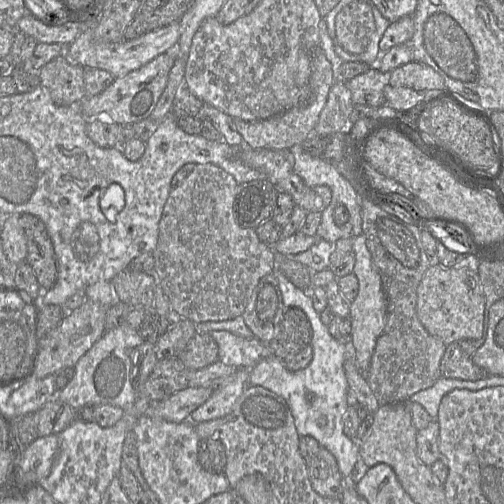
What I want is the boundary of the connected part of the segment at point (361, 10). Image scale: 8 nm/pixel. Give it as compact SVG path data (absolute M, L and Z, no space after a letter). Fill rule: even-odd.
M352 1L336 17L335 33L338 43L351 54L365 51L375 29L372 8L365 1Z

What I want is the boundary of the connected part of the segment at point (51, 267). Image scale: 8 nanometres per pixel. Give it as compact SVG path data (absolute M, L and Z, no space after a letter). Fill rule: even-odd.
M21 214L20 224L27 240L26 262L31 266L43 290L50 289L58 278L58 261L44 223L35 215Z

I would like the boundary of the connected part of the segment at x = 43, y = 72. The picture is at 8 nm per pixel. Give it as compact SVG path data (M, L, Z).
M60 55L38 70L40 85L49 93L52 101L61 106L76 106L85 98L84 68Z

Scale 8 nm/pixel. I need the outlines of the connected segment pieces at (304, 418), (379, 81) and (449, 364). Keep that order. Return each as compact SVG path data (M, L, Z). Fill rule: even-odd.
M275 268L273 273L277 279L284 306L286 308L300 308L310 322L312 328L311 346L313 349L313 357L306 368L298 371L289 371L285 367L283 360L275 357L274 355L270 355L249 369L249 384L262 386L283 397L291 410L294 424L299 436L312 436L315 438L321 447L326 448L335 456L343 478L351 478L353 477L356 468L360 466L359 443L356 440L349 438L344 433L343 427L343 415L349 407L347 402L347 393L350 389L344 371L344 361L346 358L350 357L351 345L346 345L343 342L338 341L330 334L328 326L323 324L320 319L320 315L313 307L309 291L297 288L279 269Z
M375 68L346 81L352 94L354 105L380 107L386 105L384 87L391 77L391 72L382 72Z
M459 342L447 345L441 360L440 371L442 377L469 381L491 376L473 362L472 357L462 350Z

